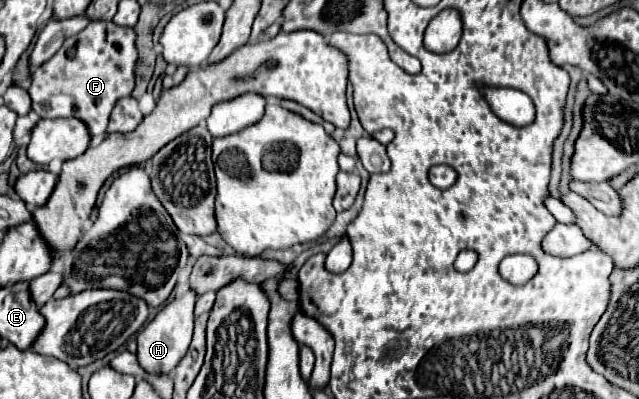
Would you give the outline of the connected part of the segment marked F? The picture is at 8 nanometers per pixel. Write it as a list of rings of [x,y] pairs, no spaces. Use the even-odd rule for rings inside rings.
[[[98,21],[98,23],[88,23],[84,31],[78,35],[72,35],[64,41],[60,51],[40,65],[32,73],[32,85],[28,89],[32,97],[32,109],[42,117],[42,119],[58,119],[58,117],[76,117],[88,125],[88,131],[92,137],[106,133],[108,117],[122,97],[128,97],[134,89],[134,67],[136,67],[138,51],[136,51],[136,35],[134,29],[118,27],[112,21]]]

